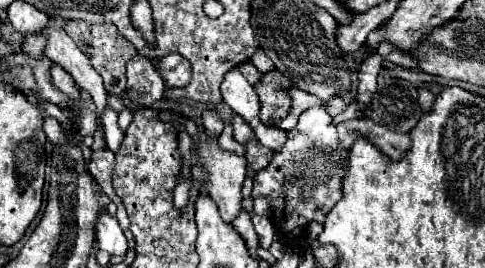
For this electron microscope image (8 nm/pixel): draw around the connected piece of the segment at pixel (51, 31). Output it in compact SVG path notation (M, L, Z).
M52 17L48 27L44 29L50 35L48 45L46 45L46 57L52 59L54 63L58 63L62 69L66 69L74 77L76 85L92 95L96 109L98 109L98 133L104 135L104 125L102 125L100 117L108 107L108 93L102 85L102 77L90 65L88 57L64 33L64 23L66 21L60 17Z

